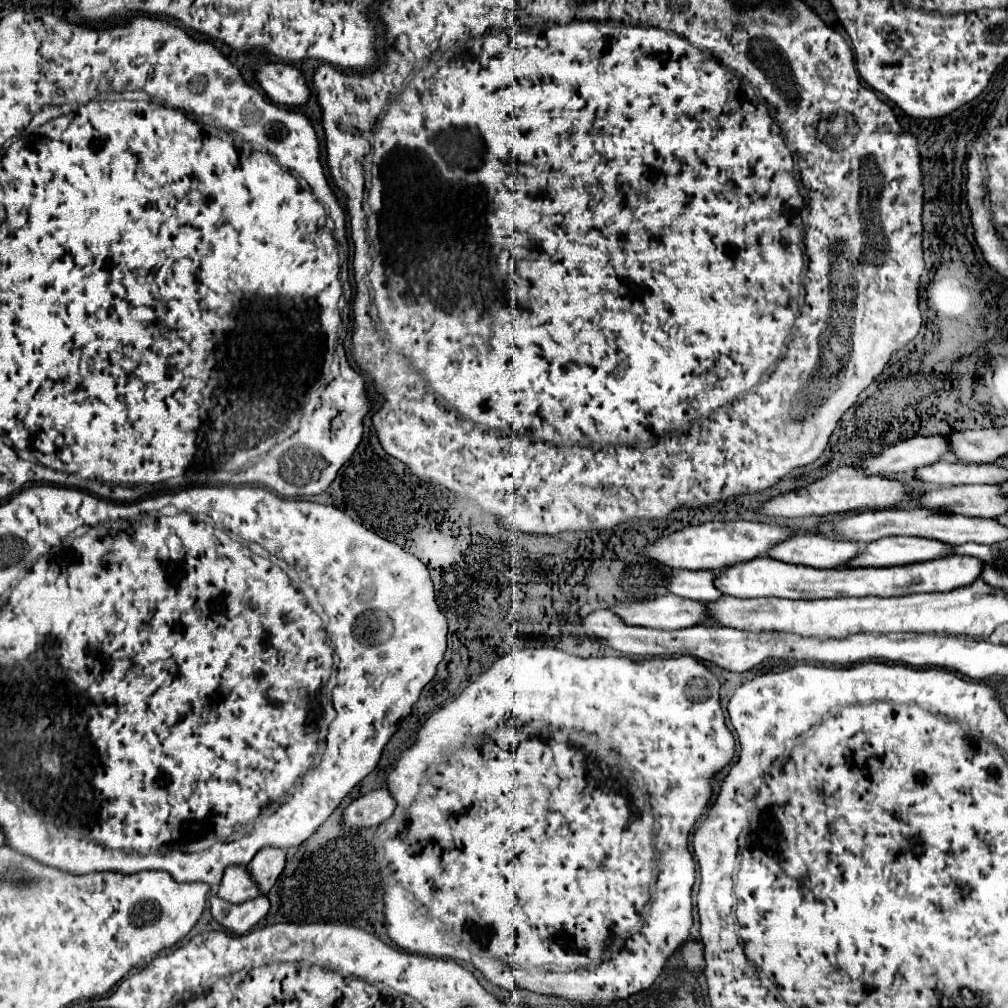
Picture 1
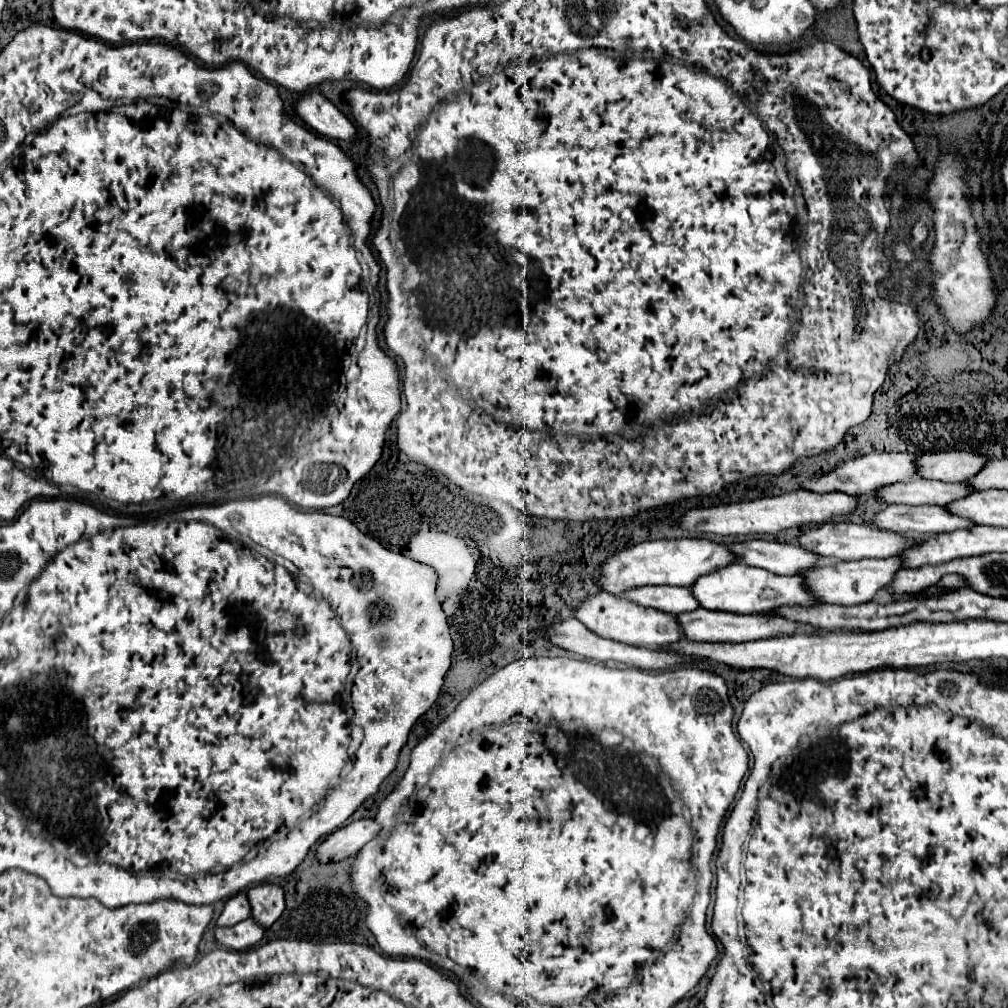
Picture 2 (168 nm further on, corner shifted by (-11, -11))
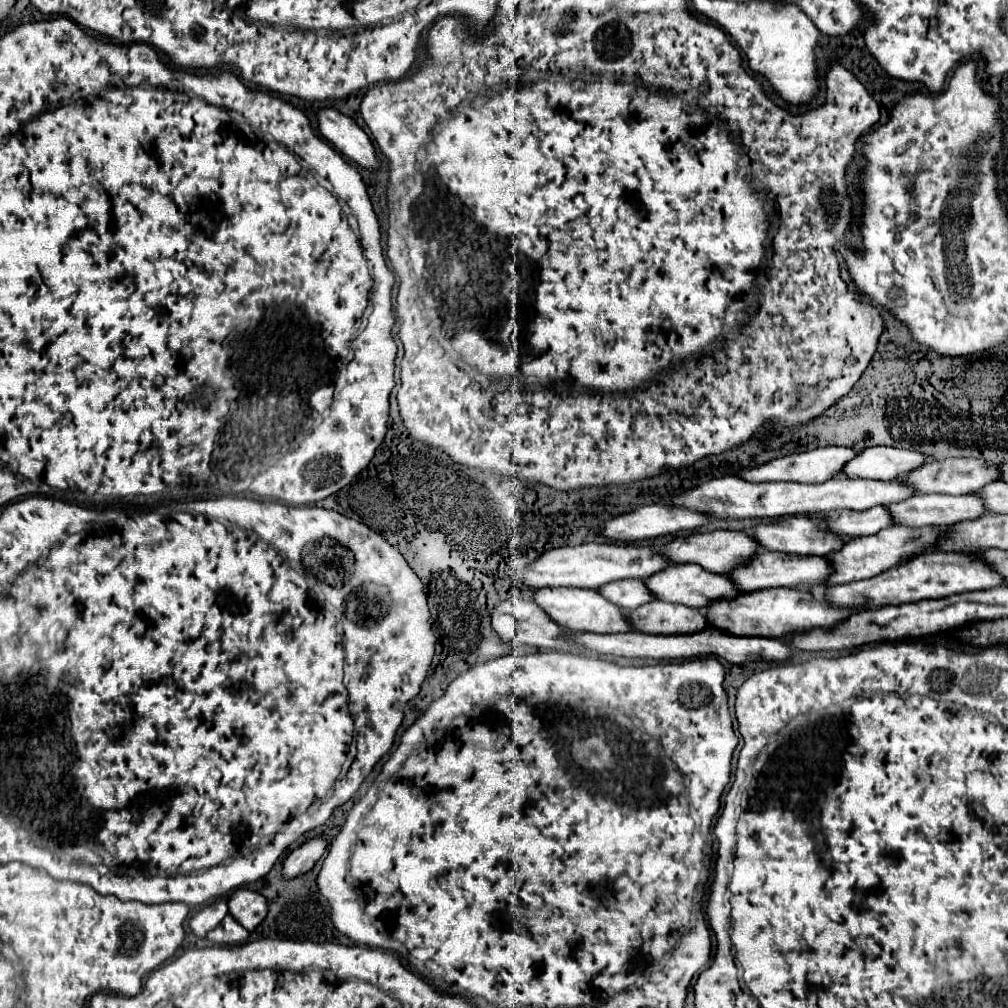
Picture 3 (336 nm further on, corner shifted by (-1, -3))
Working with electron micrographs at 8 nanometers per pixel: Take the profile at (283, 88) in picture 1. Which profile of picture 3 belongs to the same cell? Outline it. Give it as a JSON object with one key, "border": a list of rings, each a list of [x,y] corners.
{"border":[[[325,108],[319,112],[319,130],[349,160],[357,162],[367,170],[379,170],[373,142],[349,116],[333,108]]]}

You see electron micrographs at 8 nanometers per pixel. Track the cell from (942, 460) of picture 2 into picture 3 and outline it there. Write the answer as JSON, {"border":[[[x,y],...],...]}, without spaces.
{"border":[[[869,446],[863,448],[857,458],[851,458],[845,464],[841,474],[845,478],[865,478],[865,480],[895,480],[911,472],[913,468],[931,462],[933,458],[925,458],[923,454],[915,454],[909,450],[897,450],[887,446]]]}

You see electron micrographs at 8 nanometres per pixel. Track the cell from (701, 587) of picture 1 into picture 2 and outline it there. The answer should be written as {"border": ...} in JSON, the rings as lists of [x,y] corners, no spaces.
{"border":[[[643,586],[635,590],[627,590],[623,592],[623,596],[635,604],[653,606],[657,610],[665,610],[671,614],[683,614],[701,608],[699,602],[691,598],[691,590],[679,586]]]}

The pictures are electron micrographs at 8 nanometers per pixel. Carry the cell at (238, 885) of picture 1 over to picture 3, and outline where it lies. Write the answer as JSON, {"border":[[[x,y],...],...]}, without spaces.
{"border":[[[217,900],[217,902],[205,906],[201,912],[197,912],[189,920],[189,928],[191,928],[191,932],[197,938],[205,938],[209,930],[219,926],[219,922],[225,918],[225,914],[227,914],[227,902],[225,900]]]}

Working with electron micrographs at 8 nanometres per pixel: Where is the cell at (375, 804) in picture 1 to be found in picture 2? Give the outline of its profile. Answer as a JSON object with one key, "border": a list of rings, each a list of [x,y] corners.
{"border":[[[373,818],[355,820],[339,830],[335,830],[319,848],[317,858],[319,862],[343,860],[355,856],[367,842],[371,842],[379,834],[381,826]]]}

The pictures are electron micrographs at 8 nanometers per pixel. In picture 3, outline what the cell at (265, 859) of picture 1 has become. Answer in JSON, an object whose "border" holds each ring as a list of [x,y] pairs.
{"border":[[[237,890],[227,902],[229,914],[249,932],[253,932],[267,916],[267,900],[253,890]]]}

